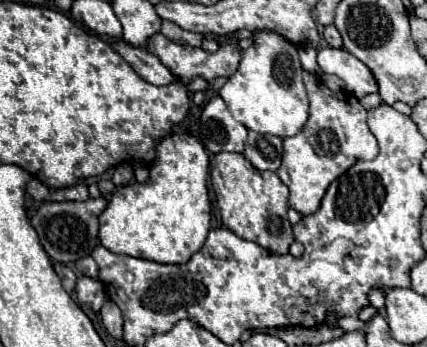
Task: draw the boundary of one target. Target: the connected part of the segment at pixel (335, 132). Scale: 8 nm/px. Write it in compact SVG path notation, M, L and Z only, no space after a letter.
M303 71L303 83L311 103L309 119L297 135L283 139L283 163L277 175L289 187L289 205L301 215L311 215L317 211L329 183L357 161L375 159L379 147L365 123L367 111L355 97L337 99L337 93L325 87L319 75L309 71Z

